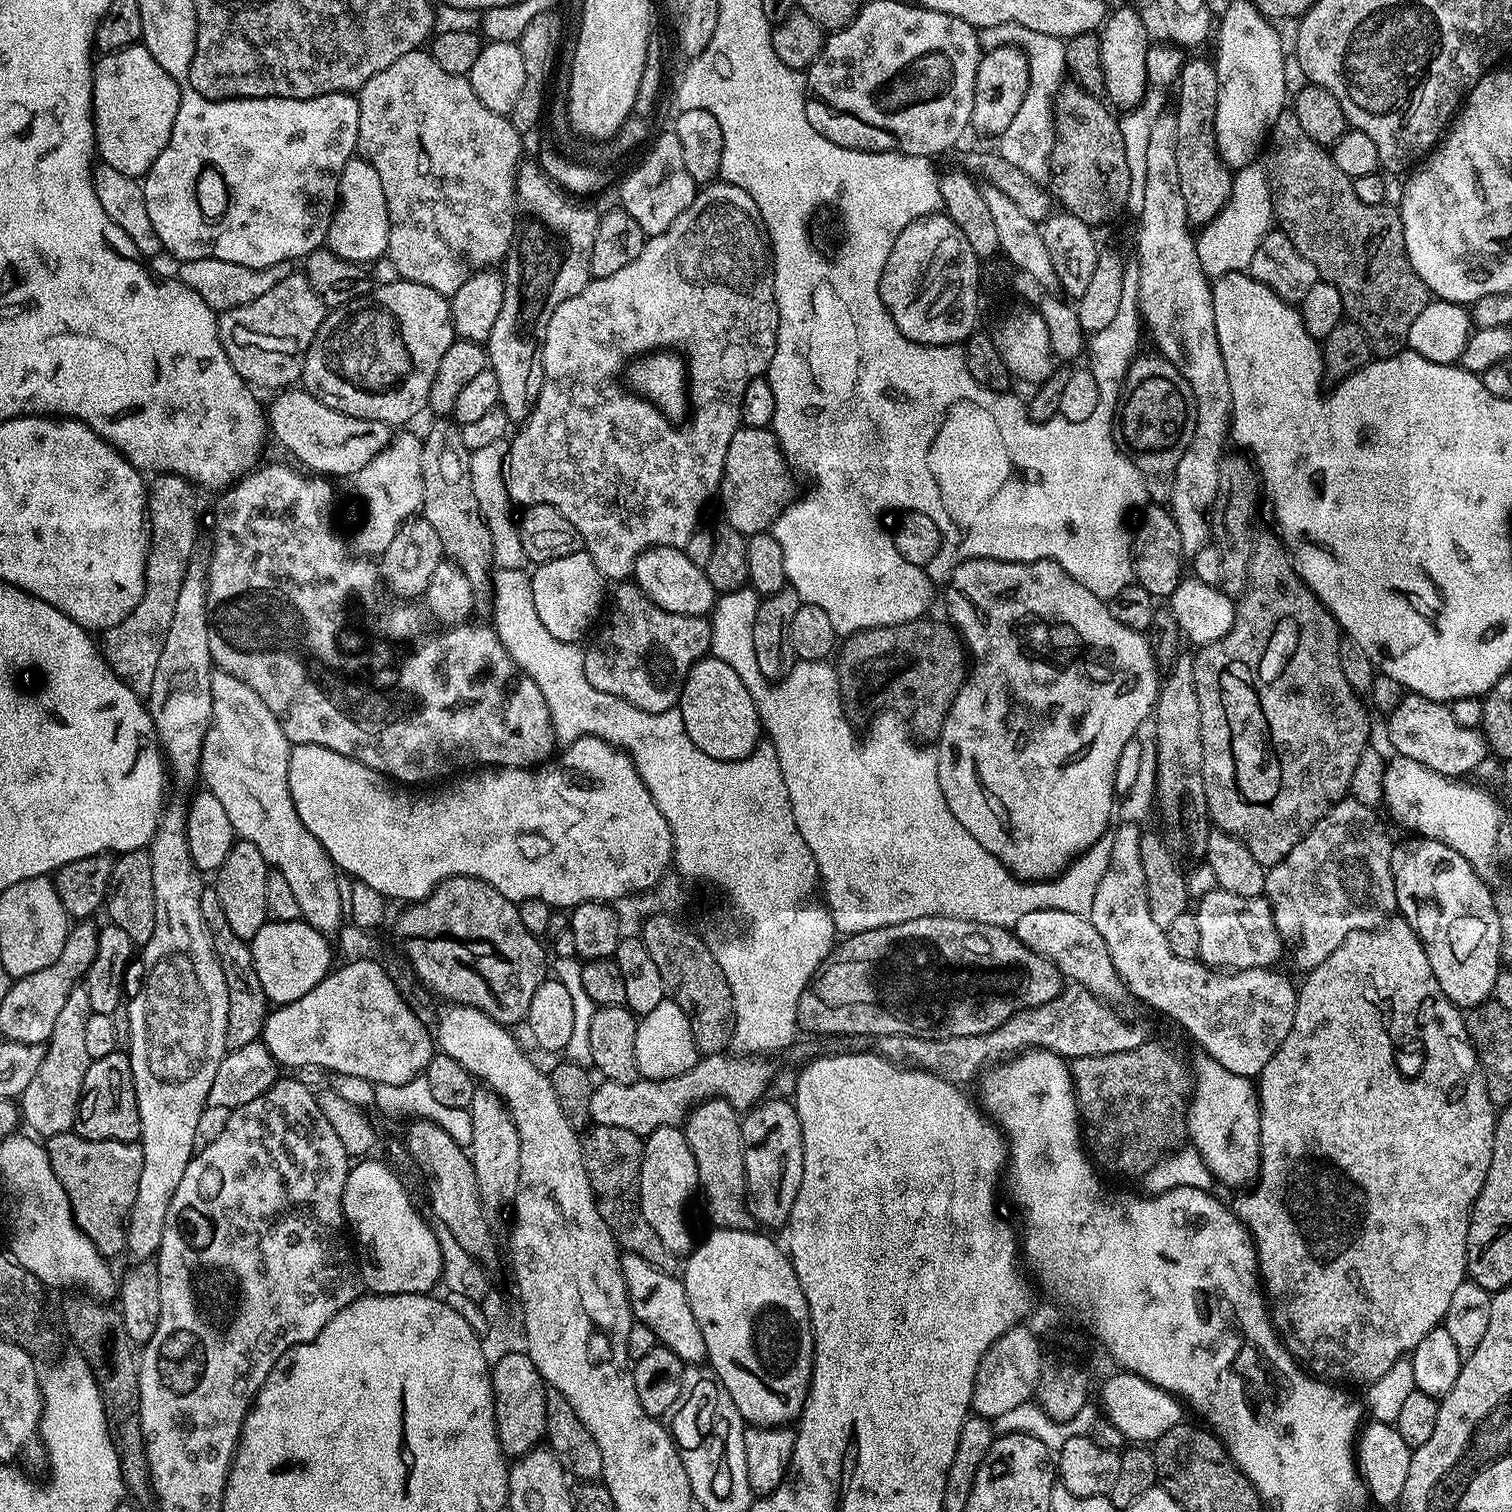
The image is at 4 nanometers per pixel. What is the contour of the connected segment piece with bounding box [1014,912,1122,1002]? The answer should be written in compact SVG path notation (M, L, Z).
M1065 912L1026 914L1016 924L1014 934L1030 950L1044 956L1064 975L1065 981L1090 990L1105 1002L1116 1002L1122 993L1120 977L1108 957L1102 934L1094 930L1091 919Z

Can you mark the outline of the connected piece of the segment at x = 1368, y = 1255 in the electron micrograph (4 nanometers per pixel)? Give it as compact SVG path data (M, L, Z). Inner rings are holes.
M1403 918L1389 919L1387 923L1379 928L1358 930L1346 937L1342 942L1342 946L1338 946L1338 950L1334 950L1334 954L1330 954L1330 958L1326 958L1326 962L1322 962L1318 967L1311 969L1305 975L1308 977L1305 978L1304 985L1302 983L1299 985L1296 994L1294 1026L1290 1026L1290 1034L1286 1034L1282 1046L1278 1046L1274 1058L1270 1058L1270 1062L1266 1062L1266 1066L1260 1071L1258 1077L1258 1095L1260 1098L1260 1174L1256 1177L1250 1190L1248 1190L1252 1192L1245 1191L1243 1194L1240 1194L1245 1194L1245 1196L1237 1198L1236 1204L1234 1203L1234 1211L1236 1217L1247 1226L1249 1234L1252 1235L1252 1245L1256 1248L1258 1275L1262 1281L1263 1291L1266 1293L1266 1303L1270 1309L1270 1319L1273 1328L1276 1329L1280 1339L1283 1340L1284 1347L1296 1357L1297 1361L1311 1375L1329 1382L1347 1382L1349 1385L1364 1384L1363 1386L1372 1385L1375 1380L1382 1378L1382 1374L1386 1374L1386 1370L1390 1370L1390 1366L1394 1366L1394 1362L1405 1359L1413 1352L1418 1346L1418 1342L1422 1342L1422 1338L1426 1338L1426 1334L1430 1334L1430 1330L1434 1330L1443 1321L1447 1307L1450 1305L1450 1298L1454 1295L1454 1290L1457 1290L1459 1284L1466 1280L1466 1273L1468 1271L1466 1238L1470 1230L1470 1222L1472 1221L1472 1203L1478 1198L1478 1194L1482 1190L1482 1182L1486 1182L1486 1170L1490 1170L1490 1154L1494 1150L1494 1126L1496 1125L1498 1112L1488 1096L1486 1082L1476 1057L1476 1051L1472 1045L1472 1039L1469 1038L1468 1031L1464 1025L1465 1013L1457 1008L1450 998L1446 998L1442 986L1438 986L1438 978L1434 978L1434 970L1430 970L1428 949L1423 939L1418 935L1418 932L1416 936L1416 931L1417 929Z

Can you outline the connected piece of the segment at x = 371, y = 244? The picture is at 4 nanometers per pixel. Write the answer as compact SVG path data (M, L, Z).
M348 160L342 170L340 194L336 211L332 214L332 225L328 227L326 248L342 260L368 266L387 253L389 238L390 218L386 210L386 194L382 194L382 182L378 182L378 174L368 160Z

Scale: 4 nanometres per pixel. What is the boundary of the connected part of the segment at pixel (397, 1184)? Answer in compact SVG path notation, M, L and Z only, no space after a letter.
M361 1159L349 1167L342 1194L344 1218L358 1253L363 1287L377 1296L431 1293L444 1275L436 1228L428 1225L423 1214L412 1205L395 1170L372 1159Z

